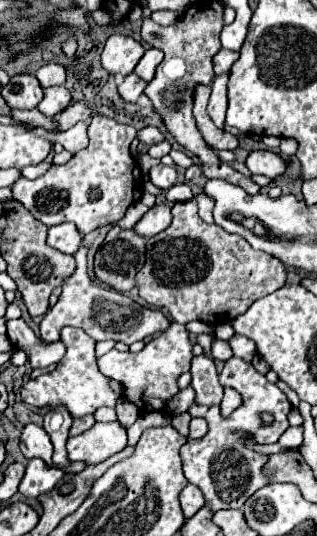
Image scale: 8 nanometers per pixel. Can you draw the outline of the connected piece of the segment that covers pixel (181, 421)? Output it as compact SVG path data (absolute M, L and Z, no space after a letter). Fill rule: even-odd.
M188 412L172 417L171 425L183 436L187 437L189 434L189 423L191 415Z

